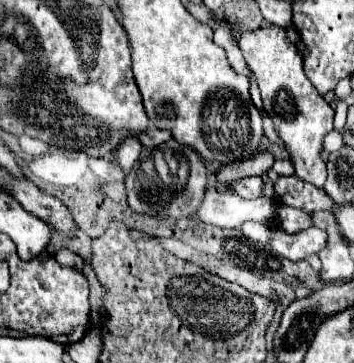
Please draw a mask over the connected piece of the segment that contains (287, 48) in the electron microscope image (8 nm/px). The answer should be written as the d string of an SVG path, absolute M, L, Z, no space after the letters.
M230 18L228 22L240 30L240 50L256 76L264 110L276 122L278 134L290 150L296 166L296 176L322 188L326 182L326 164L320 158L320 148L322 138L334 128L334 108L318 94L318 90L306 78L302 70L302 54L298 52L296 44L288 40L284 28L266 26L256 30L242 30L234 18Z

